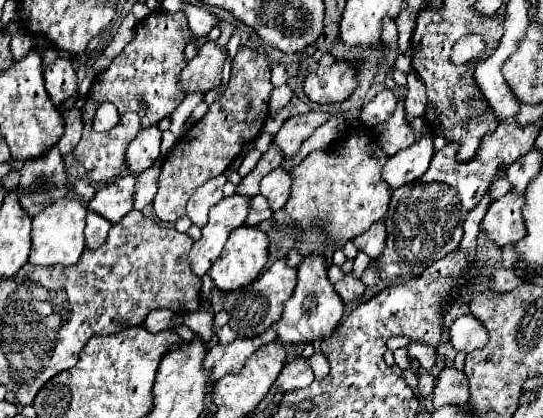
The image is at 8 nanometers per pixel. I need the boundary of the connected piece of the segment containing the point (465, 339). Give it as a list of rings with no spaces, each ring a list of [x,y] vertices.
[[[464,315],[452,323],[452,327],[448,329],[448,339],[456,351],[472,353],[474,349],[482,349],[488,343],[488,331],[478,319]]]

